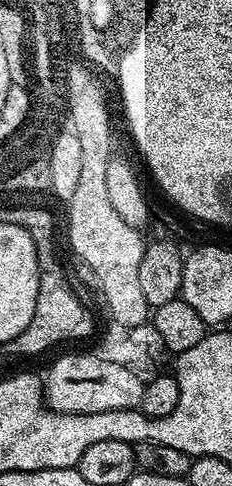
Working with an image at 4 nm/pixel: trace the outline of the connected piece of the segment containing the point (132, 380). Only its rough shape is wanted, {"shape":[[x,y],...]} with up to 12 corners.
{"shape":[[92,353],[63,355],[43,394],[66,415],[138,408],[141,379]]}

